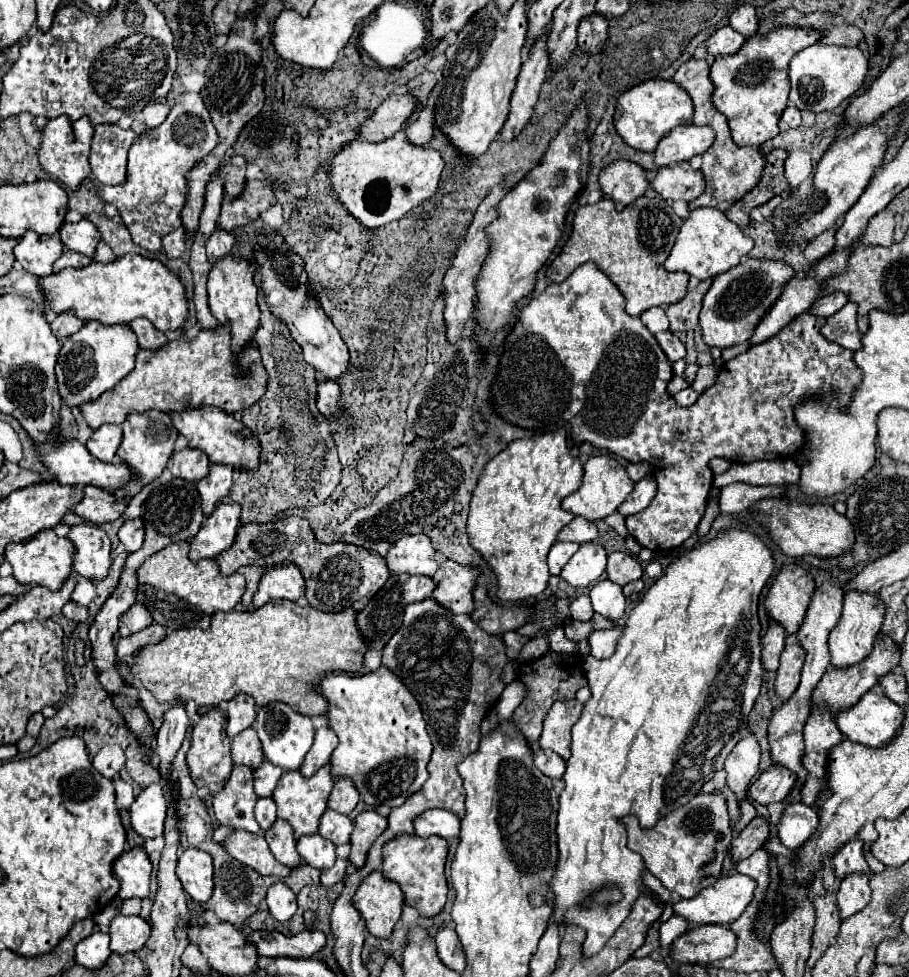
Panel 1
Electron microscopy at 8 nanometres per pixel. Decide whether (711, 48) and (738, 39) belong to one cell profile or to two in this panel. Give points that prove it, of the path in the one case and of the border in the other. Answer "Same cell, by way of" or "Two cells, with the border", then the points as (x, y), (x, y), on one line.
Same cell, by way of (732, 45)

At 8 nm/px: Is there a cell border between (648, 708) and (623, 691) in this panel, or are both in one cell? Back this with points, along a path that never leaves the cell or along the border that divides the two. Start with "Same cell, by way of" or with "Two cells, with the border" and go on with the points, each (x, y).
Same cell, by way of (637, 698)

